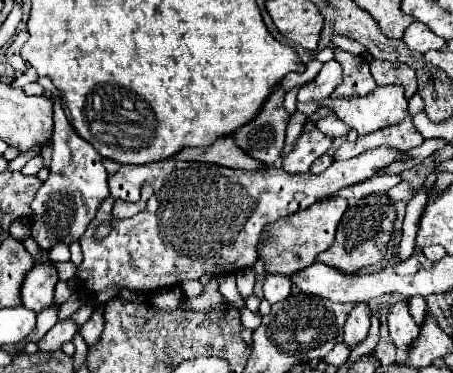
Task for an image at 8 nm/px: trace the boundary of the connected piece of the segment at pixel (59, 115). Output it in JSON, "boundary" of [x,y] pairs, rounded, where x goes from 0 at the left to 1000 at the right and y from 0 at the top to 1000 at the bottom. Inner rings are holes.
{"boundary":[[[86,206],[82,220],[102,241],[113,244],[119,263],[119,359],[115,359],[115,440],[110,472],[93,488],[88,509],[71,536],[71,595],[66,617],[84,660],[106,676],[119,654],[146,654],[177,643],[190,622],[194,601],[208,590],[225,536],[234,536],[238,509],[238,461],[225,445],[225,418],[199,386],[168,365],[163,343],[155,338],[141,295],[132,284],[130,249],[106,206]]]}

